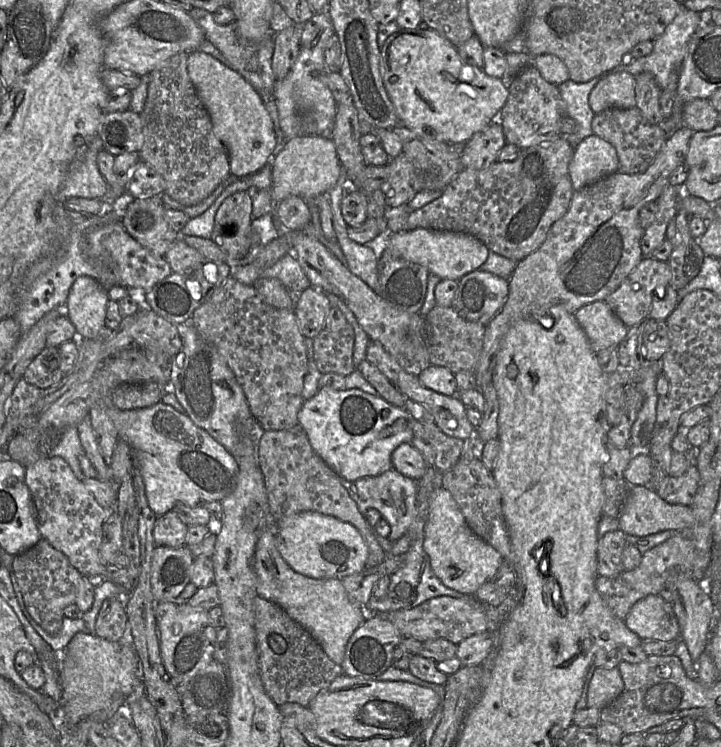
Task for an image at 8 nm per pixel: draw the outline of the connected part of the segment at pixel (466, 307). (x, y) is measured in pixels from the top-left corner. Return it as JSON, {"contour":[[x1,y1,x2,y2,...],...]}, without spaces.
{"contour":[[477,269,458,281,454,310,465,320,487,326,509,295,509,281]]}

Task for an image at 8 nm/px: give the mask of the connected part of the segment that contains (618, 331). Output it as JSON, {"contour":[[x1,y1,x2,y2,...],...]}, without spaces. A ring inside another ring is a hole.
{"contour":[[605,300,586,304,574,315,597,354,611,346,618,346,629,329]]}

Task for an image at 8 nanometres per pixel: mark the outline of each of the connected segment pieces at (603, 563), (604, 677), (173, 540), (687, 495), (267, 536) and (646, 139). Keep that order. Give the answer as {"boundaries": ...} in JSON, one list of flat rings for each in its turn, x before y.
{"boundaries":[[[620,529,609,531,598,539,598,575,615,578,625,571,622,554,627,543,625,533]],[[619,668,595,669,587,689,587,707,602,709,623,691,624,682]],[[174,511,157,517,154,527,154,541,157,547,177,548,187,545,189,526]],[[694,463,679,476,667,475,659,484,657,493,669,504,691,506,697,492,699,472]],[[266,530,256,543,253,568,258,596,281,606,313,636,328,657,340,665,350,637,367,618,367,610,350,598,340,579,316,579,294,571,279,553,275,540,276,533]],[[637,107,609,108,595,114,592,120,593,134,611,143,618,156,618,171,625,174,644,172,655,160,668,135,662,124,648,122]]]}

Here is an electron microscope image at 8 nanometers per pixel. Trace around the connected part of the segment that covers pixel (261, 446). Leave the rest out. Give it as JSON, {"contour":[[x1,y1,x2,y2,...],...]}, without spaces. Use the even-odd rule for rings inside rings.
{"contour":[[301,425,263,431,258,442,258,463,265,481,270,511,276,521,307,511,334,516,352,524,361,533,369,551,367,569,376,569,385,562,389,552,385,552,380,546,373,527,343,487,340,476,313,450]]}

